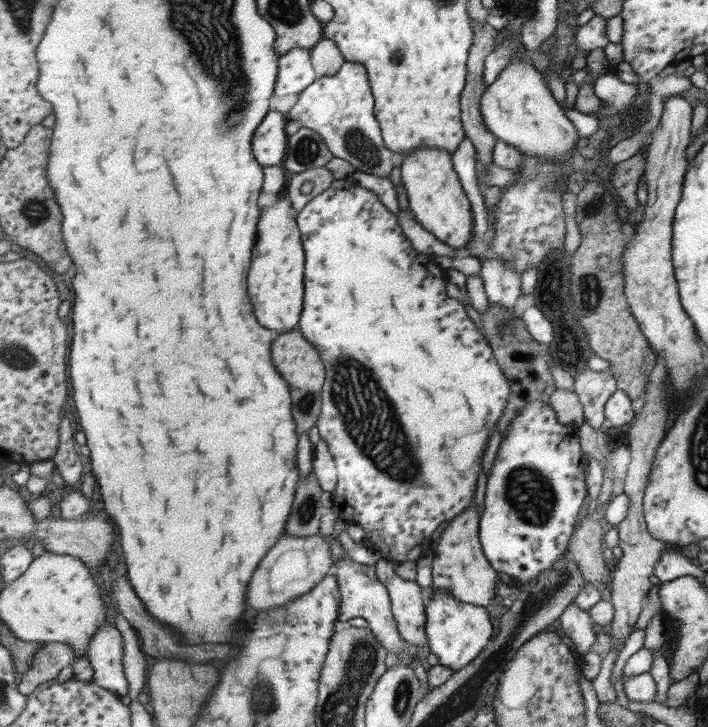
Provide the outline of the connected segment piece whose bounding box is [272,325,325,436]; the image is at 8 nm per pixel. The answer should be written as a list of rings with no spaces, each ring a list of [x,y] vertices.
[[[300,325],[278,335],[273,341],[272,355],[277,371],[289,381],[292,387],[293,417],[297,421],[297,433],[301,436],[305,431],[308,432],[309,428],[318,424],[317,420],[321,414],[321,390],[325,384],[324,358],[321,358],[321,354],[311,342],[307,342]]]

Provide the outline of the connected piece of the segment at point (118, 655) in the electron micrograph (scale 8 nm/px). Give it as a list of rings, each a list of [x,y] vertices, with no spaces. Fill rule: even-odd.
[[[106,623],[100,632],[91,638],[88,655],[94,670],[94,682],[121,698],[130,694],[131,685],[125,675],[124,666],[124,640],[116,626]]]

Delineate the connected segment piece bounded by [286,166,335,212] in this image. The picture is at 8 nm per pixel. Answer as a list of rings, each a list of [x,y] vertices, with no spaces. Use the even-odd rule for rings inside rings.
[[[313,168],[312,170],[295,173],[287,189],[287,197],[291,199],[292,206],[300,212],[319,194],[329,189],[335,180],[331,170]]]

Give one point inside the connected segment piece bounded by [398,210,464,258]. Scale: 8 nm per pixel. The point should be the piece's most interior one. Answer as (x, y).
(422, 240)

